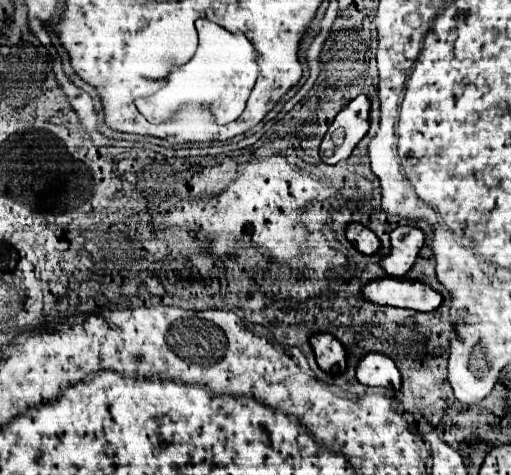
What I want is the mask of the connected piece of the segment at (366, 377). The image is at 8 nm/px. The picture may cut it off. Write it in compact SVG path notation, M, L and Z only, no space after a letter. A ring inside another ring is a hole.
M367 353L367 355L363 355L359 365L357 365L355 377L357 377L359 383L371 385L371 387L377 385L377 387L393 389L393 391L399 391L399 387L401 387L399 369L383 353Z

